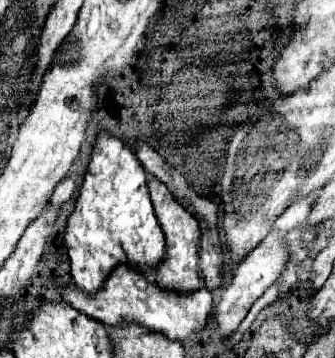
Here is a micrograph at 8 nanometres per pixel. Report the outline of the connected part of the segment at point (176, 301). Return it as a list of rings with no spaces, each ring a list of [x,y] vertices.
[[[124,264],[118,266],[102,286],[102,292],[96,296],[82,296],[78,288],[62,290],[64,300],[74,306],[76,310],[84,312],[86,316],[102,322],[110,328],[122,328],[128,324],[140,324],[150,332],[160,332],[172,342],[184,342],[206,328],[208,314],[212,310],[212,294],[202,286],[194,296],[174,296],[174,292],[166,292],[156,284],[150,284],[148,278],[138,276],[138,272],[126,268]]]

